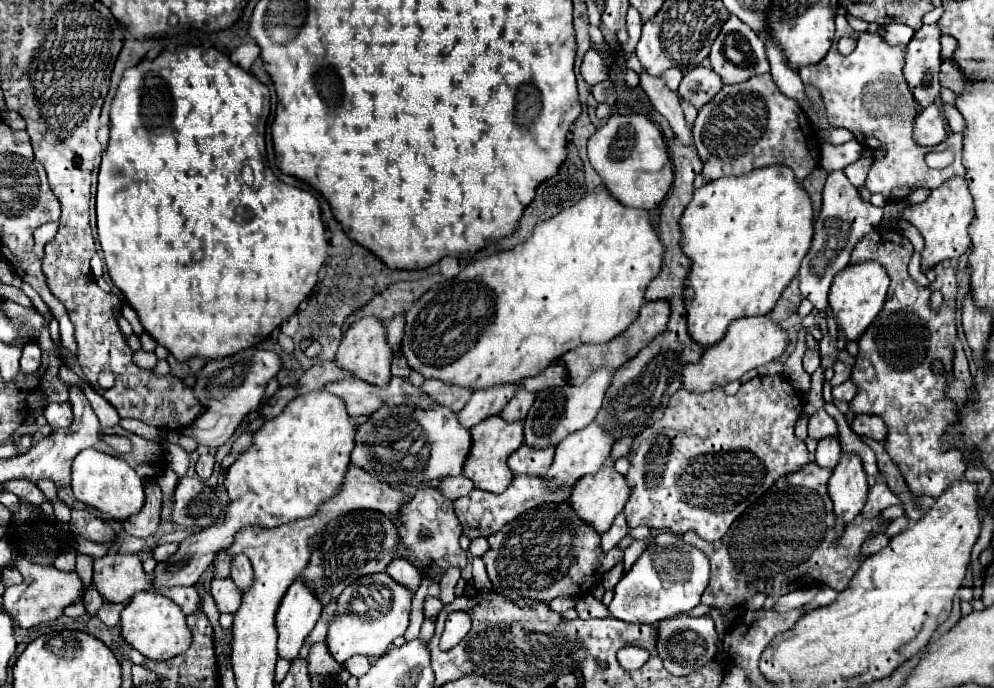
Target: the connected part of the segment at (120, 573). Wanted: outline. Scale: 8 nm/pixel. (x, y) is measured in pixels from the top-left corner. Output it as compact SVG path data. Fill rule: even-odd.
M109 552L103 558L93 560L93 584L97 592L107 600L107 602L127 602L137 590L150 590L153 578L143 572L141 560L135 554L117 554Z

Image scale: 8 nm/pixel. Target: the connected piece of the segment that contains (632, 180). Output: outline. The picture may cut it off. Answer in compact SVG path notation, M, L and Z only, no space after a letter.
M615 114L589 138L589 160L601 176L609 194L623 206L651 210L663 202L671 184L673 170L669 148L659 128L641 114Z

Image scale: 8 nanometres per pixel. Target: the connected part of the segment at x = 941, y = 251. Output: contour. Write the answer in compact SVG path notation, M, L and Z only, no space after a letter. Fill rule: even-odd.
M951 178L943 186L931 190L925 202L915 204L903 212L903 218L909 220L925 240L925 248L921 252L921 272L923 274L931 270L933 266L937 266L939 262L949 260L949 258L959 258L961 254L967 252L967 248L971 246L971 238L967 230L969 230L973 216L975 216L973 198L969 194L965 178Z

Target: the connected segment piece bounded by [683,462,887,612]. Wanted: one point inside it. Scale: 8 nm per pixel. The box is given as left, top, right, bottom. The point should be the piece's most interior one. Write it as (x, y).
(787, 537)

